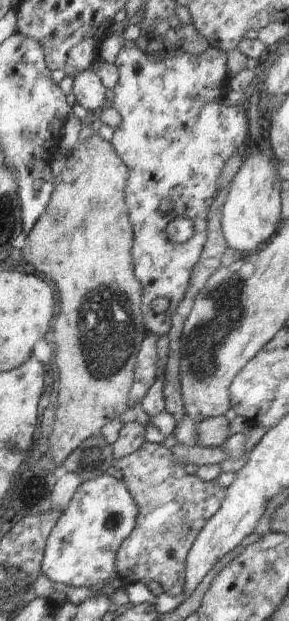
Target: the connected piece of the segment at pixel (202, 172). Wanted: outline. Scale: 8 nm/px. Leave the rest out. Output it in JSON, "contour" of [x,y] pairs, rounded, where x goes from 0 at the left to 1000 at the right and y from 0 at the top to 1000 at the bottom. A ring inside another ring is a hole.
{"contour":[[[481,68],[460,77],[426,77],[419,84],[405,89],[394,105],[408,113],[408,130],[394,142],[398,158],[391,161],[388,172],[412,180],[422,190],[419,200],[398,206],[394,217],[381,225],[384,235],[405,246],[405,251],[419,254],[426,264],[446,271],[450,285],[439,291],[436,308],[433,308],[433,325],[443,332],[443,346],[457,357],[457,369],[464,374],[464,388],[457,393],[457,415],[464,419],[464,440],[491,457],[491,493],[495,507],[491,520],[505,528],[509,536],[536,541],[564,541],[564,538],[581,538],[588,533],[595,519],[592,510],[602,499],[616,494],[626,481],[640,477],[654,461],[654,449],[661,448],[661,436],[668,430],[682,425],[692,417],[696,404],[702,403],[709,388],[716,386],[716,369],[713,369],[713,351],[720,349],[720,338],[730,327],[740,324],[747,312],[758,308],[754,290],[779,264],[779,259],[813,248],[827,242],[827,233],[834,229],[855,222],[858,217],[858,201],[862,193],[869,193],[869,172],[813,169],[803,172],[772,171],[765,164],[779,161],[785,155],[792,127],[799,124],[785,119],[782,108],[782,84],[775,81],[758,81],[730,74],[716,76],[692,89],[664,89],[640,84],[612,84],[612,87],[592,87],[592,90],[571,90],[574,84],[557,84],[540,89],[516,89],[498,84],[495,68]],[[612,349],[654,353],[668,359],[671,375],[647,390],[633,393],[595,391],[578,383],[578,366],[581,361],[606,354]],[[550,477],[574,477],[588,483],[588,496],[578,502],[554,506],[536,506],[522,496],[519,488],[529,481]]]}

